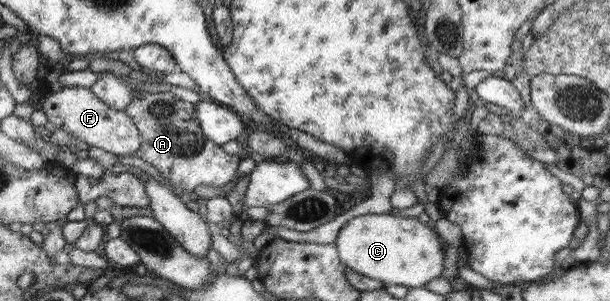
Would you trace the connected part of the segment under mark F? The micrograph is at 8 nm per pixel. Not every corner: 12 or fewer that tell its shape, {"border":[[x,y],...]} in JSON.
{"border":[[63,87],[41,111],[56,128],[121,156],[142,138],[89,87]]}

